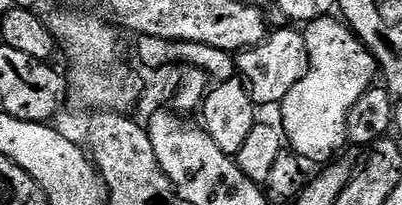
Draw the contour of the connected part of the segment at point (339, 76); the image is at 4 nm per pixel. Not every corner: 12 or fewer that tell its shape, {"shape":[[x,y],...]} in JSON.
{"shape":[[339,17],[303,35],[308,71],[280,103],[287,145],[324,164],[378,78]]}

